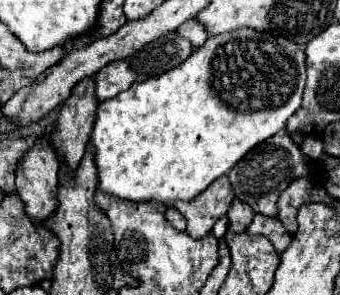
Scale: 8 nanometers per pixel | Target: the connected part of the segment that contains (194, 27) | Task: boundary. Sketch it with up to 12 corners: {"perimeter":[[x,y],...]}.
{"perimeter":[[197,19],[183,23],[177,33],[201,47],[207,39],[205,25]]}

